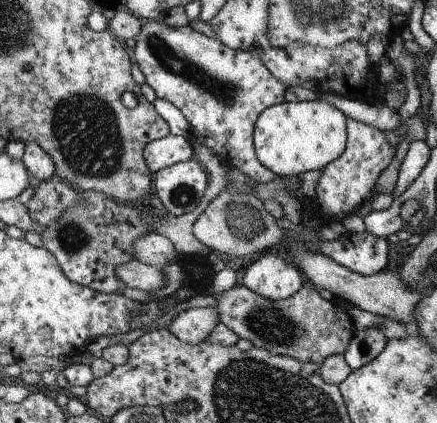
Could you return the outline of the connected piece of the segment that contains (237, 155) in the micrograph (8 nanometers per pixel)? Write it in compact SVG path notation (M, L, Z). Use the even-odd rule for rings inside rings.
M143 20L140 31L136 35L135 46L132 50L132 61L144 76L144 81L154 91L156 98L170 102L190 125L193 137L198 143L211 149L229 168L238 169L248 175L254 184L267 183L275 178L256 159L253 146L253 127L258 115L268 107L284 102L284 91L287 85L282 85L278 78L272 77L264 67L260 49L254 51L234 51L224 47L217 38L209 38L197 32L187 24L172 28L163 21Z

